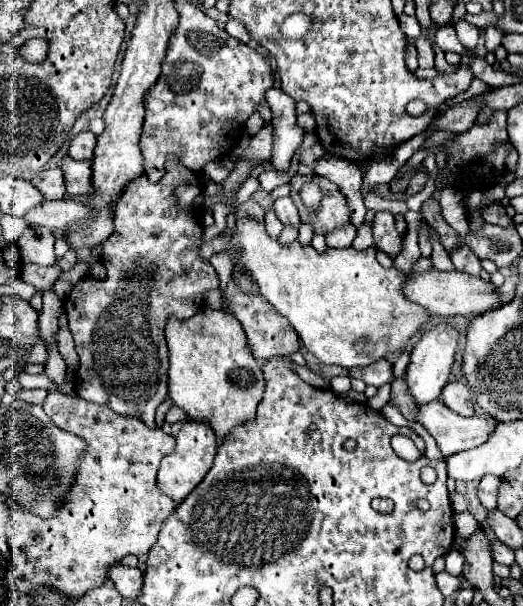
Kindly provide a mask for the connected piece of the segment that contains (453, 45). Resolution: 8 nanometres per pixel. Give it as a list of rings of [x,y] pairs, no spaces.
[[[452,24],[440,28],[440,30],[436,32],[436,36],[434,36],[434,42],[436,42],[444,52],[458,52],[458,54],[462,54],[462,56],[472,54],[470,50],[466,50],[466,48],[460,44],[460,40],[458,40],[456,30],[452,28]]]

